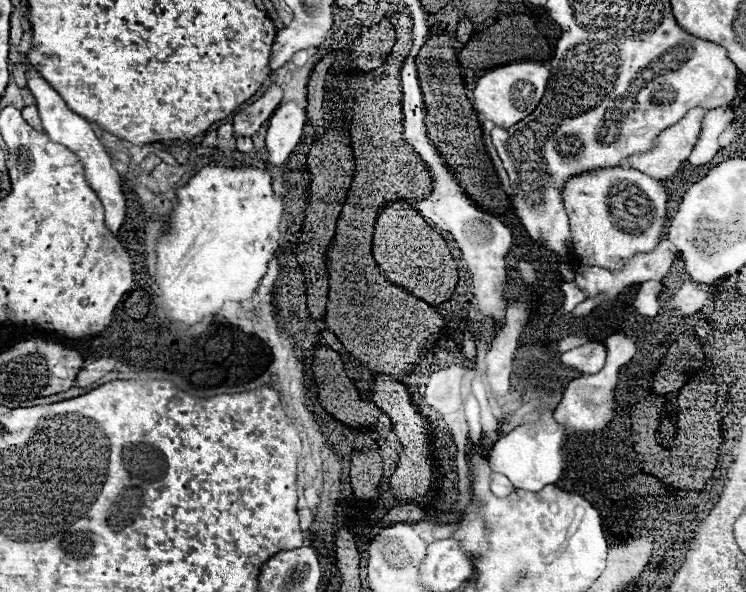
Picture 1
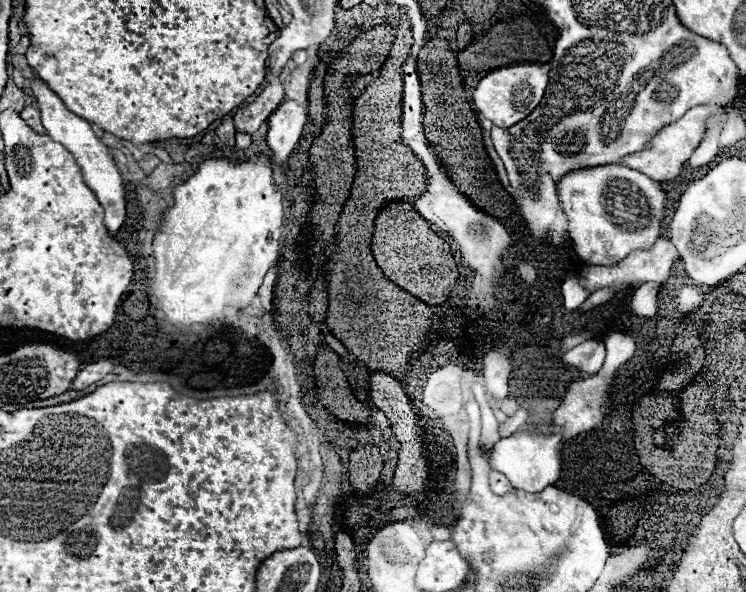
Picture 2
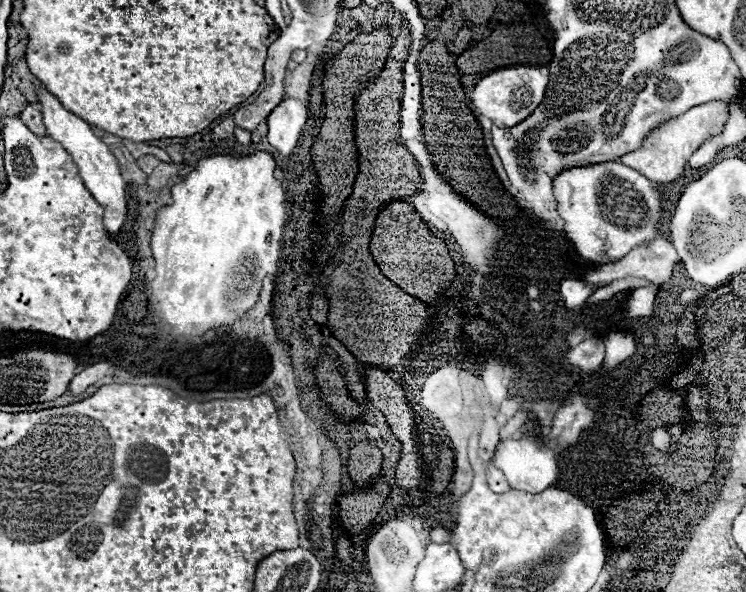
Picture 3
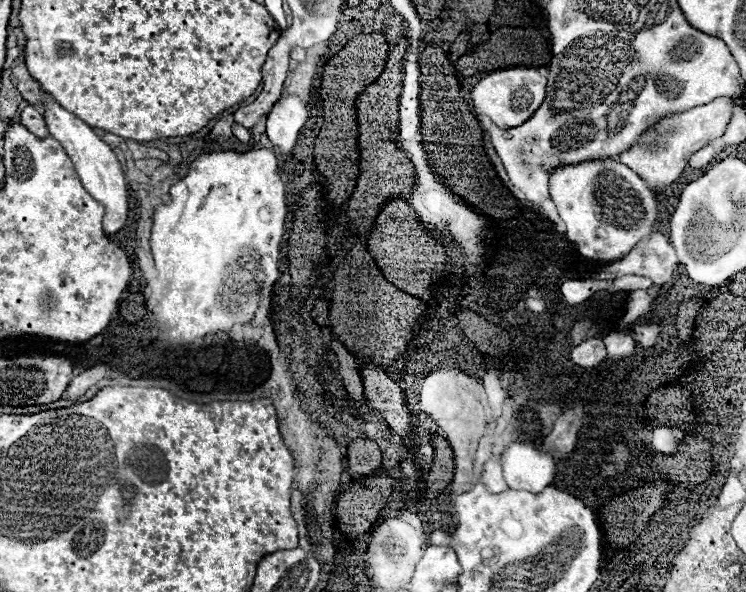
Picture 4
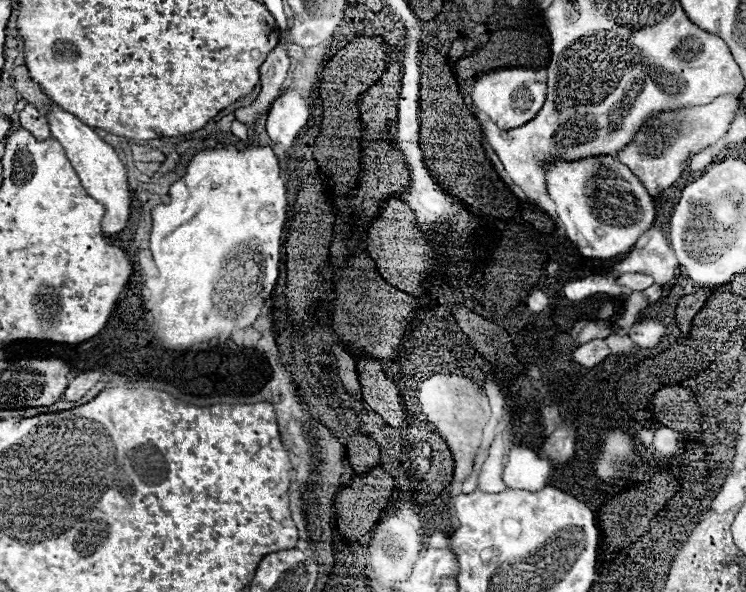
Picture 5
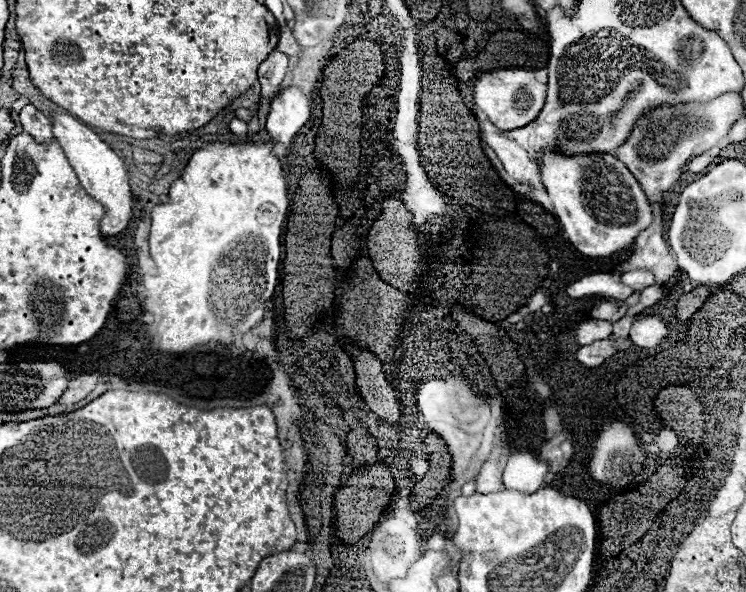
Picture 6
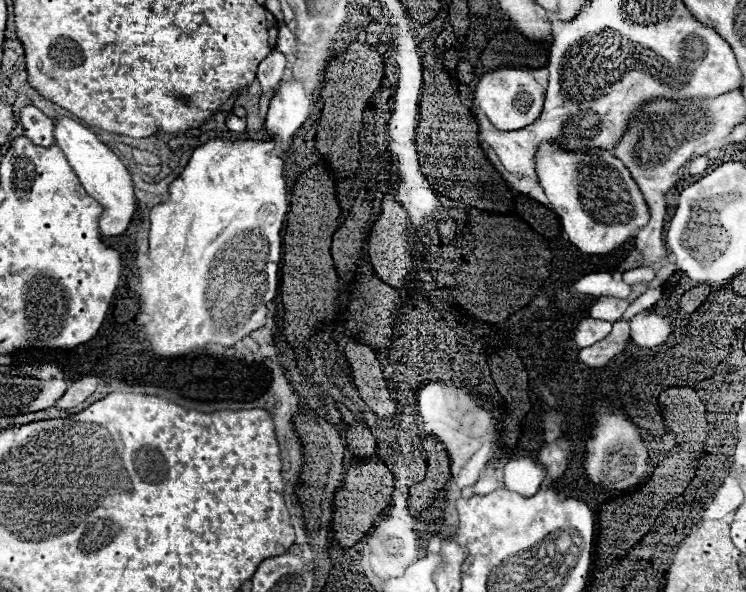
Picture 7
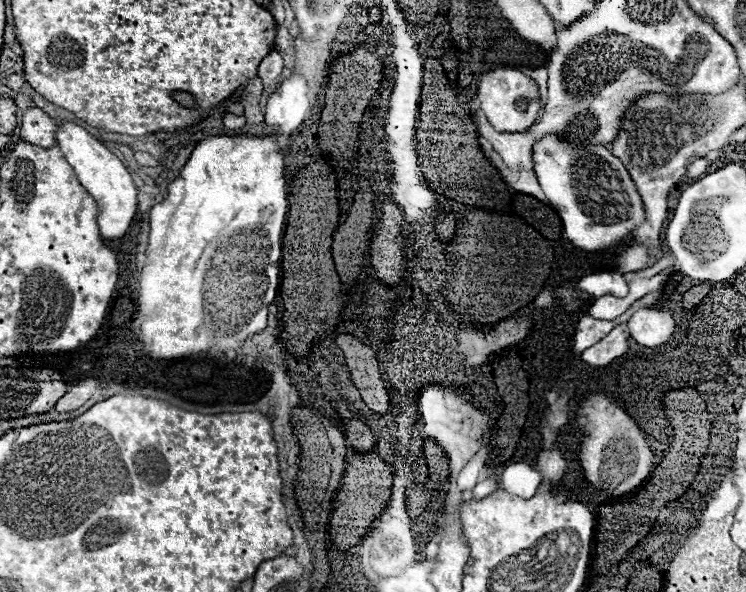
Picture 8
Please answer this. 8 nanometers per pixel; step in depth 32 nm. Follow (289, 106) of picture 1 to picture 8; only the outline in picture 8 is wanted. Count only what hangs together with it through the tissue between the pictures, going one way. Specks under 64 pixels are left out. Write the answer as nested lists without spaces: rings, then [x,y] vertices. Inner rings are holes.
[[[302,76],[284,80],[266,104],[266,124],[276,128],[280,136],[288,138],[310,116],[308,86]]]

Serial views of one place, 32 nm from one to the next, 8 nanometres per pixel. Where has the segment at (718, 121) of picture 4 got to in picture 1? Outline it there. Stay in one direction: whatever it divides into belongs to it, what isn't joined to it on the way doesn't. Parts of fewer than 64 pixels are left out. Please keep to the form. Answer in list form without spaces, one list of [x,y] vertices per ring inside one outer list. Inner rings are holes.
[[[702,108],[690,110],[680,122],[666,128],[658,136],[656,148],[644,154],[634,154],[632,158],[628,158],[628,164],[648,174],[650,178],[658,178],[658,180],[672,178],[678,172],[680,164],[690,156],[698,140],[698,134],[702,130],[704,114],[706,110]]]

